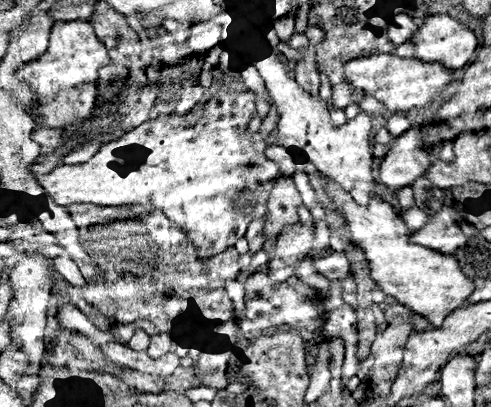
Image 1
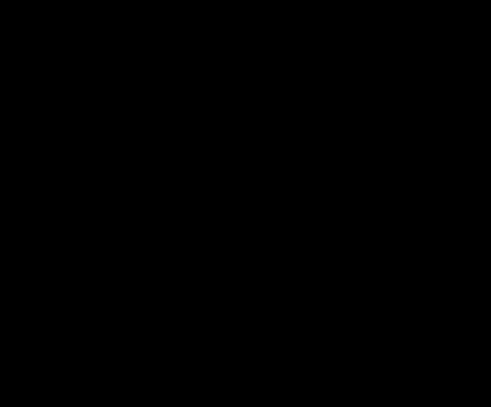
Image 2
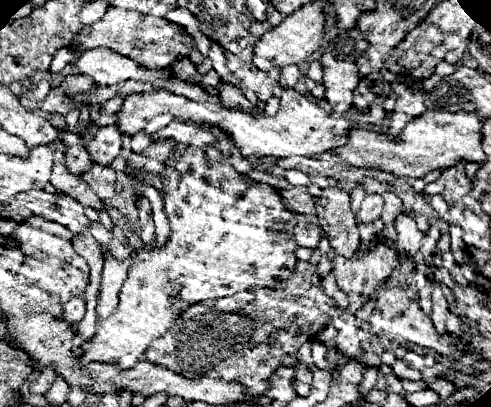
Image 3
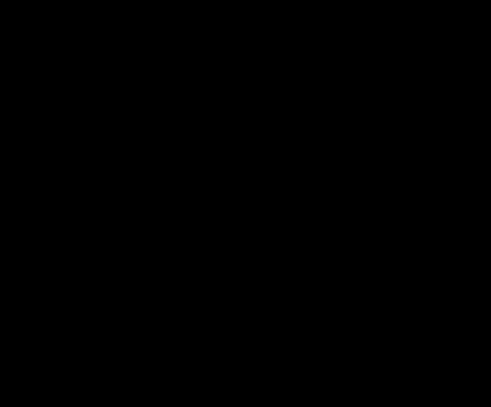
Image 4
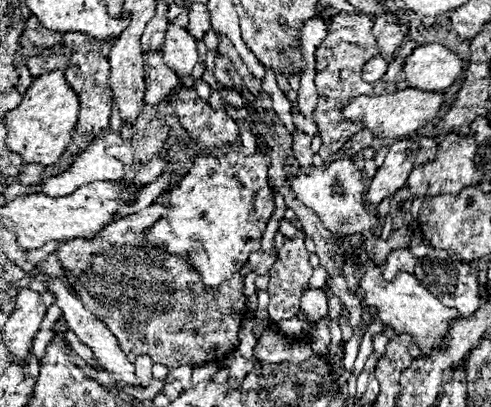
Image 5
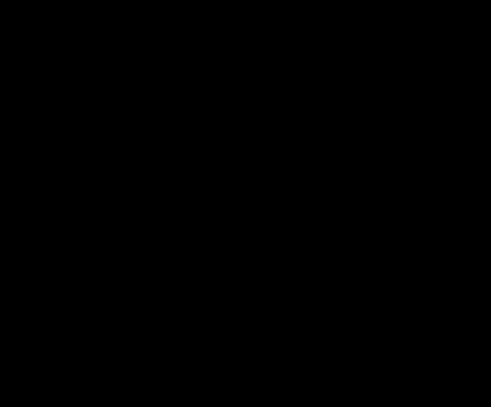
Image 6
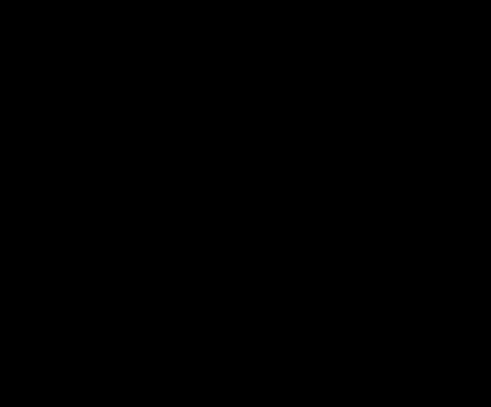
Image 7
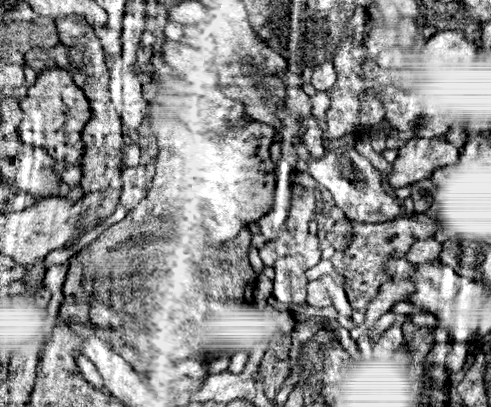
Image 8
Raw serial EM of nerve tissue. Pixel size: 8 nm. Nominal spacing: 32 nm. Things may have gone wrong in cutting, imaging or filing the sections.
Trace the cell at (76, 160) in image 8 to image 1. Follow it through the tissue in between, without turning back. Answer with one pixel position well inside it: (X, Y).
(64, 82)

